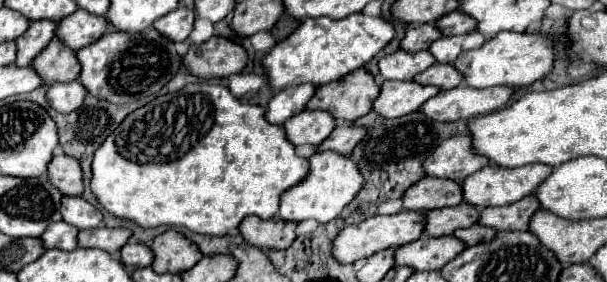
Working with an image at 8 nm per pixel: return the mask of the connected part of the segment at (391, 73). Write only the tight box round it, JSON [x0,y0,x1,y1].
[380,49,436,81]

